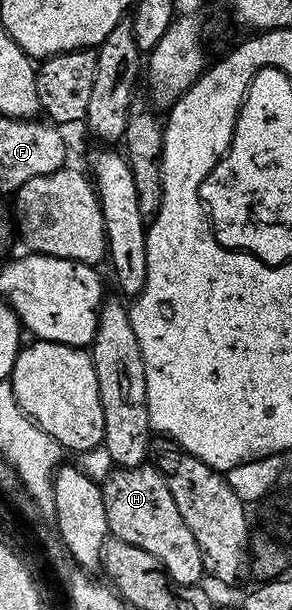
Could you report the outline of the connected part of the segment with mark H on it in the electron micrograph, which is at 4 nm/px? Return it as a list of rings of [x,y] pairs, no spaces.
[[[147,463],[132,469],[112,468],[101,488],[105,499],[107,532],[114,540],[133,543],[133,547],[149,551],[149,555],[163,564],[163,570],[178,585],[198,585],[204,580],[201,547],[197,547],[193,531],[185,527],[185,519],[181,519],[181,511],[177,511],[177,503],[173,503],[173,495],[169,495],[169,487],[158,468]]]

